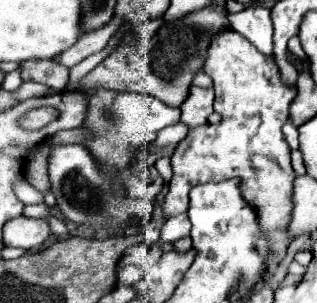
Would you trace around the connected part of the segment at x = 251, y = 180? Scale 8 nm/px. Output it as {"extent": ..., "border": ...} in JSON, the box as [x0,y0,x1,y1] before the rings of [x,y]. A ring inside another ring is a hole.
{"extent":[160,32,296,268],"border":[[[222,32],[210,46],[208,60],[204,64],[204,72],[214,80],[214,90],[216,90],[216,100],[214,100],[214,110],[222,116],[222,122],[212,126],[206,124],[202,128],[188,130],[188,136],[178,144],[178,148],[172,154],[172,168],[174,176],[170,180],[170,190],[164,196],[160,208],[164,218],[172,218],[178,214],[184,214],[188,208],[188,192],[196,184],[206,184],[206,182],[224,182],[238,178],[240,180],[240,192],[246,204],[250,204],[256,212],[256,220],[260,226],[260,232],[268,236],[268,258],[266,264],[268,268],[274,268],[280,264],[280,260],[286,256],[286,250],[290,246],[290,220],[292,220],[292,190],[294,190],[294,170],[290,164],[290,146],[284,140],[282,126],[288,122],[288,104],[292,102],[292,96],[296,96],[294,88],[286,88],[280,80],[280,72],[274,66],[274,62],[266,60],[244,36],[238,32]]]}

